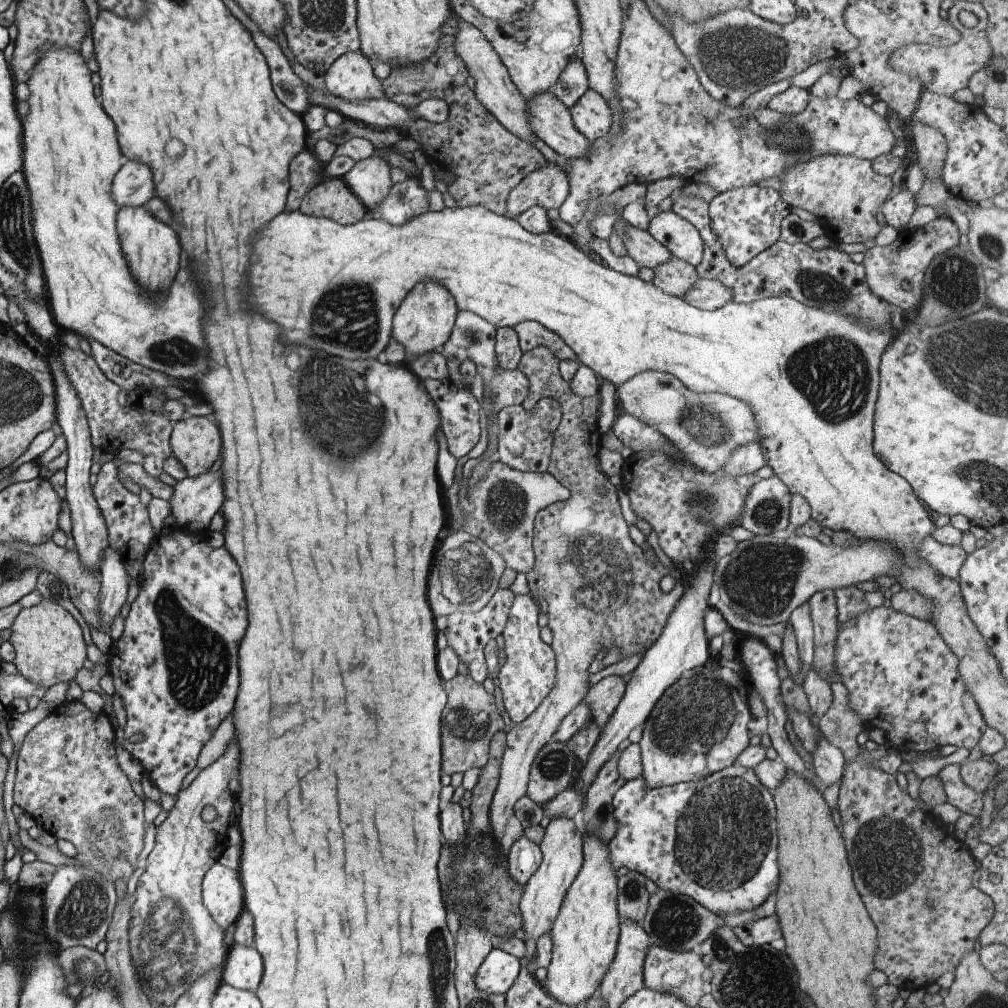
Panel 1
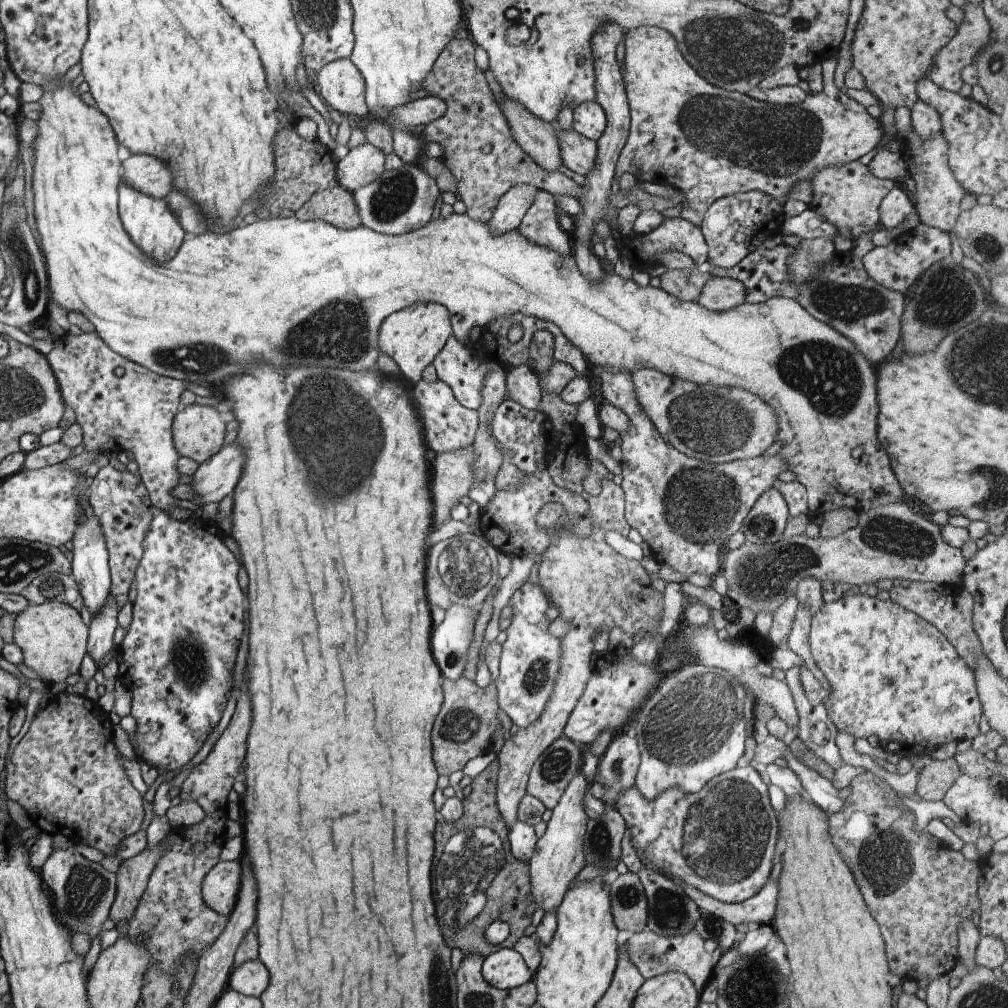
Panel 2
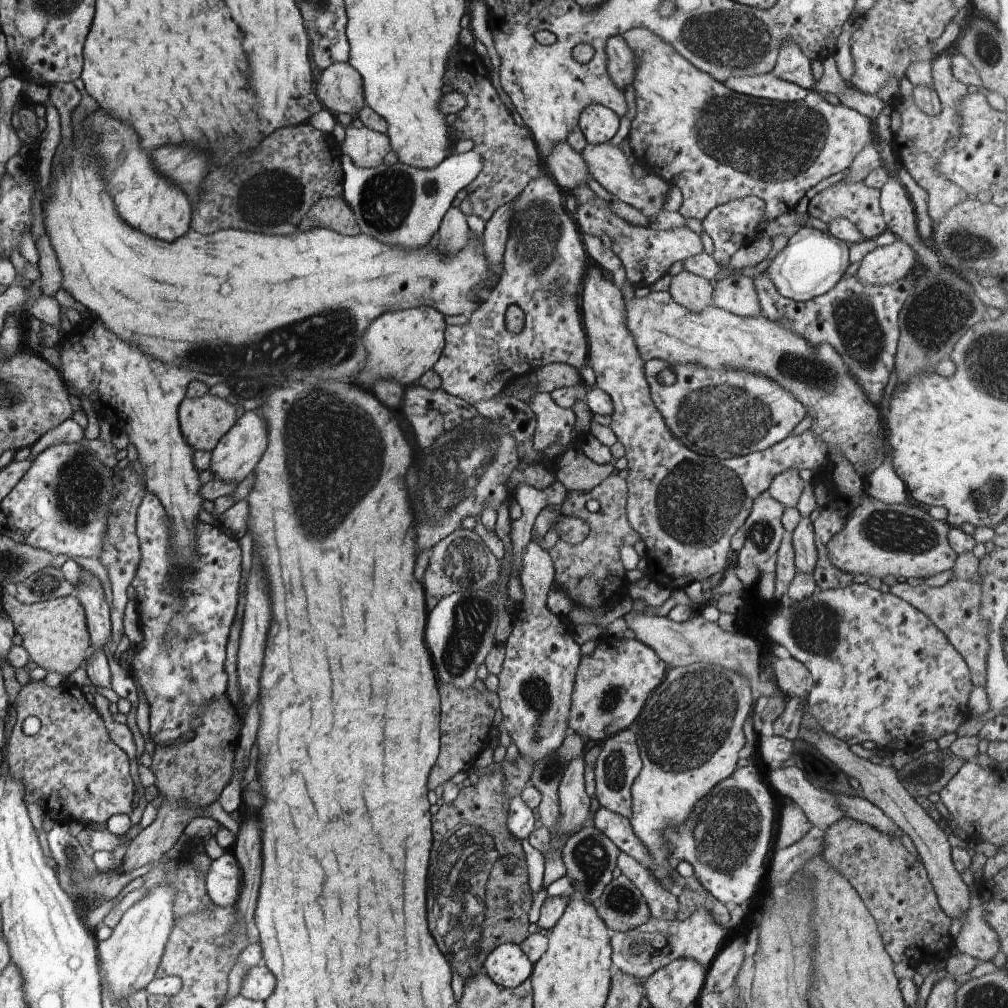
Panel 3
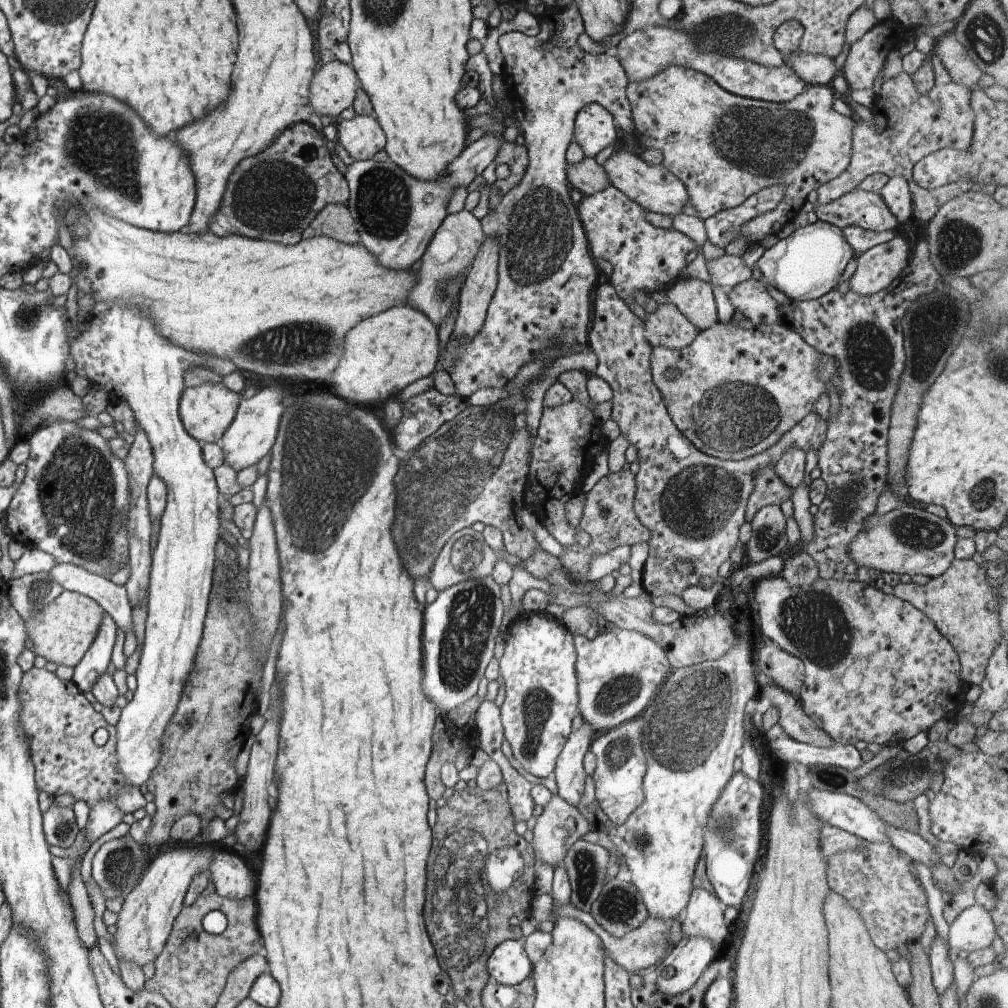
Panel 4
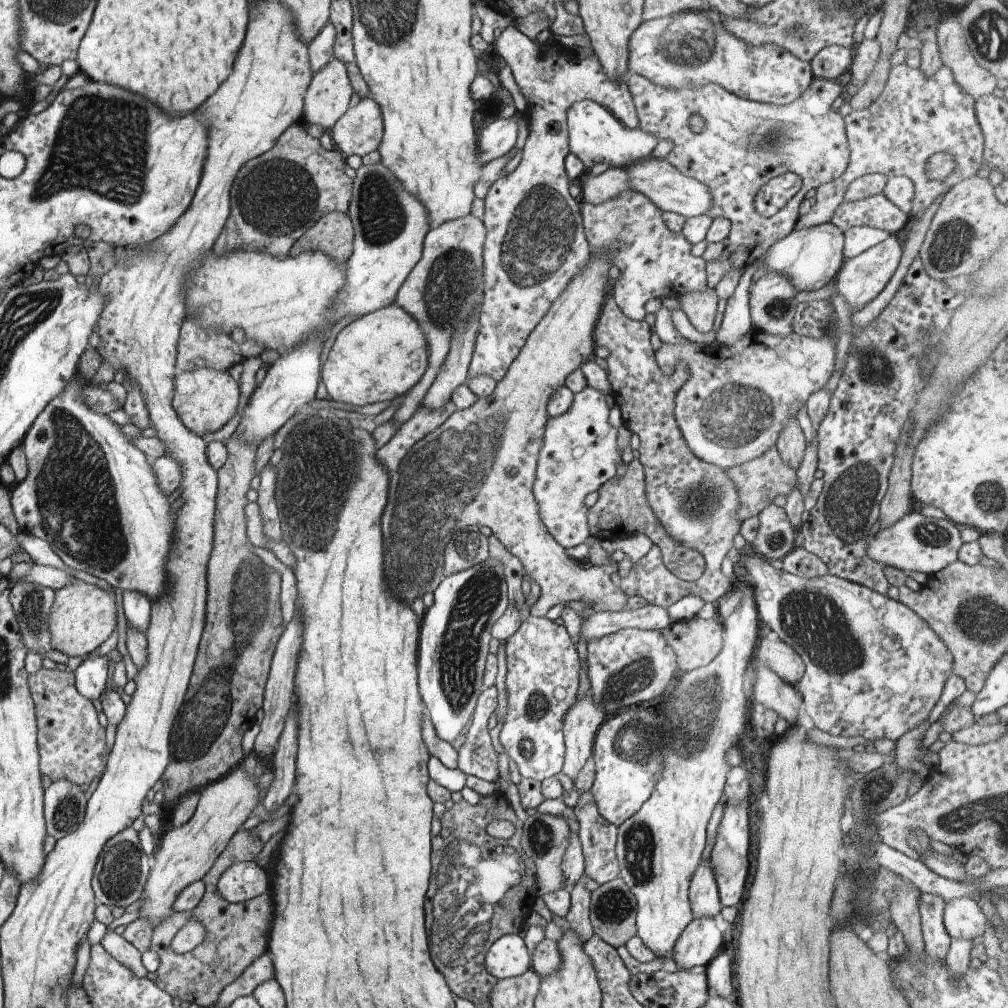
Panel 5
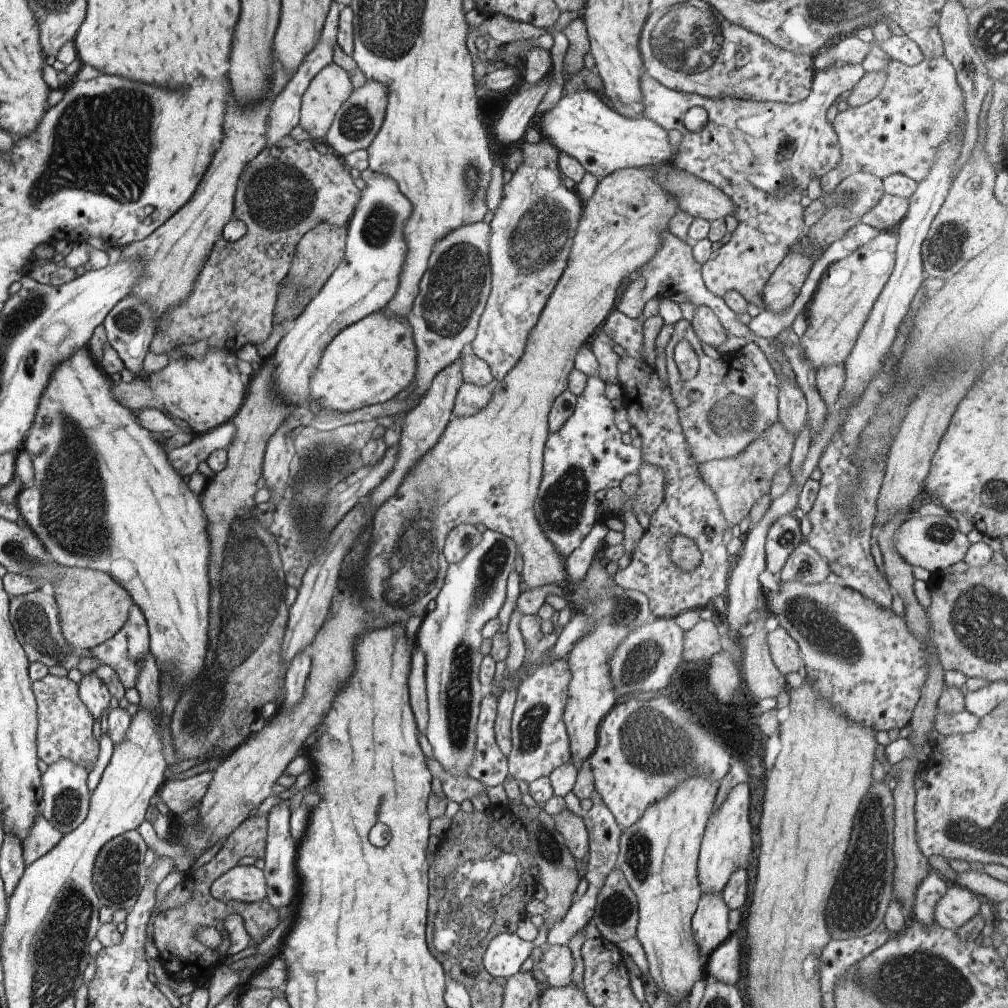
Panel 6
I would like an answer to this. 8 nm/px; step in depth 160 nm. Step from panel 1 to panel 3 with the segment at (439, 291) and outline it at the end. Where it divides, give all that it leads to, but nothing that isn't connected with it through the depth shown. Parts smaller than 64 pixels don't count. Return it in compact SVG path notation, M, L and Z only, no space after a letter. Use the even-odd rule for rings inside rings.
M432 306L382 313L364 331L362 342L367 352L367 366L352 380L352 384L366 390L371 389L378 379L394 379L404 387L417 384L417 380L440 358L446 327L444 315Z

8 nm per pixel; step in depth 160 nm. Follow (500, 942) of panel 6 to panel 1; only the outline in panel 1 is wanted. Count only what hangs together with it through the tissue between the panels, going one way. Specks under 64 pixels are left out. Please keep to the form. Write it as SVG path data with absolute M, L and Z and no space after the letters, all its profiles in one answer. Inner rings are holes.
M494 946L478 968L476 986L483 992L506 995L521 969L520 959Z

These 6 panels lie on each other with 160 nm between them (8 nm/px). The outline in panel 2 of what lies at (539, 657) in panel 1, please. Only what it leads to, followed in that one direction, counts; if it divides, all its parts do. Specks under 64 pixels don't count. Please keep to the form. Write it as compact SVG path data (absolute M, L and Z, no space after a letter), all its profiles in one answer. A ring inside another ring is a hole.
M526 583L520 590L517 590L510 598L512 608L512 621L507 628L507 639L501 650L501 661L499 664L499 675L494 681L497 688L497 701L499 708L504 710L508 718L520 729L529 727L545 710L549 702L553 684L559 669L559 656L561 655L560 641L548 634L550 622L546 619L546 610L551 606L549 598L540 586L532 586Z

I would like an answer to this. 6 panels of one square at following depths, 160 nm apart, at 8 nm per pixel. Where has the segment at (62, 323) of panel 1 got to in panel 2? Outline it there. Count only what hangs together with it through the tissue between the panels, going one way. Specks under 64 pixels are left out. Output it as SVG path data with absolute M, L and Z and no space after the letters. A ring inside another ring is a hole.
M64 75L54 77L52 82L44 83L43 94L39 99L41 113L37 119L37 137L34 141L34 160L32 160L32 188L34 188L34 218L36 228L40 235L40 247L45 260L49 296L60 308L68 312L83 314L95 328L94 332L114 351L126 360L142 365L157 375L170 377L188 383L196 383L199 386L209 388L212 395L225 400L224 388L230 377L242 372L242 368L250 368L250 364L256 362L270 362L274 366L292 366L292 364L306 364L306 366L334 366L334 368L348 368L348 370L368 370L375 368L377 358L380 356L378 333L382 321L393 312L416 302L440 303L450 313L451 329L453 335L459 341L465 341L468 330L474 326L483 327L490 324L497 317L512 316L514 313L522 313L526 316L535 316L543 321L554 323L562 334L575 344L587 358L591 367L601 367L611 373L634 373L638 369L656 369L668 376L678 377L685 381L698 384L710 383L719 387L746 388L747 391L760 396L765 400L778 417L778 430L775 441L782 442L779 450L780 455L787 459L787 468L798 477L796 482L802 484L807 490L808 514L811 518L824 516L834 509L849 508L864 512L875 506L890 503L905 503L904 494L892 467L887 452L879 443L877 437L878 424L878 399L877 399L877 374L878 369L863 354L859 348L851 343L851 340L841 332L836 332L828 323L815 319L805 308L802 308L796 299L788 297L770 297L763 303L742 303L727 311L714 312L701 306L696 301L681 301L674 294L666 292L662 287L643 286L636 284L633 279L625 279L618 274L603 274L597 281L586 278L577 267L575 256L560 255L559 252L531 243L524 239L518 229L505 232L504 235L493 233L488 223L474 220L465 213L452 213L450 216L442 215L435 220L428 221L424 226L402 233L401 235L387 235L376 232L367 226L360 225L353 229L341 229L328 224L323 220L303 221L299 218L276 218L276 220L262 220L258 224L250 224L244 228L228 231L228 234L202 234L192 240L183 240L182 252L166 264L158 264L152 257L144 256L144 250L131 240L131 236L125 229L124 221L120 215L120 184L124 174L124 164L118 158L117 136L108 122L108 118L82 102L80 92L72 87L72 81L64 81ZM242 258L242 260L240 260ZM314 292L314 294L312 294ZM202 310L206 312L204 320L204 332L202 332ZM230 310L230 312L228 312ZM218 312L218 316L216 316ZM356 312L356 314L354 314ZM212 318L212 320L210 320ZM174 350L188 350L186 354L174 354Z

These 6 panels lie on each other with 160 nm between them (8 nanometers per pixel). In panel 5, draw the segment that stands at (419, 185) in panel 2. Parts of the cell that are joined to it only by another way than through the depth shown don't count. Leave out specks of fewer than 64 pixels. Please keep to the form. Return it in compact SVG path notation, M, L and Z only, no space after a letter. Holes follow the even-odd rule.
M516 117L498 119L480 132L477 144L477 157L480 165L486 165L496 158L514 150L518 138ZM381 162L363 164L357 170L347 213L353 222L355 237L353 253L347 261L345 284L329 307L333 326L348 314L360 318L392 305L402 283L418 264L426 233L431 229L427 208Z

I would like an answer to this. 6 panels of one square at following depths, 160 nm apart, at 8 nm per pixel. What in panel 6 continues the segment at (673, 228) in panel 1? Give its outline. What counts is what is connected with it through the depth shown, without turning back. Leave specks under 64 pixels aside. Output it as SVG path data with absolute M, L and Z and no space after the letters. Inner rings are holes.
M669 230L661 234L661 241L655 255L637 271L640 277L628 284L626 290L620 300L615 304L615 307L629 316L630 318L638 318L642 316L644 306L652 300L670 299L675 294L686 294L689 301L695 307L700 305L707 306L714 311L714 314L720 319L722 326L727 331L728 336L736 336L736 338L749 338L751 343L755 343L760 347L768 362L772 365L772 369L777 377L784 377L798 387L795 372L791 367L789 360L773 343L773 339L769 337L756 336L750 329L749 325L743 325L737 317L737 314L726 304L726 301L710 292L710 289L705 285L703 276L701 275L701 265L693 257L693 247L688 242L682 240L672 234Z

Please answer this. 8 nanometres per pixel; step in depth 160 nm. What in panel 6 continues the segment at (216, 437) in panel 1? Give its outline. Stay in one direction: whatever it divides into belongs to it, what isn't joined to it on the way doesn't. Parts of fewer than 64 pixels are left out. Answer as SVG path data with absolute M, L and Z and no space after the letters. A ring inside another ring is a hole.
M209 348L203 362L183 356L156 374L146 375L131 383L120 383L113 388L113 396L127 409L157 408L170 412L193 428L194 434L203 435L223 425L239 411L246 395L247 381L240 376L235 353Z

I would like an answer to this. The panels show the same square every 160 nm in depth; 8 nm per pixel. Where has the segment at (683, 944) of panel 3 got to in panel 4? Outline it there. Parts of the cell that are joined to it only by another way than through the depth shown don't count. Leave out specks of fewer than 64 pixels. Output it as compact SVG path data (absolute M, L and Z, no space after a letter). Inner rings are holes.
M694 889L682 917L683 937L704 937L722 950L727 926L724 925L724 911L720 903L705 889ZM574 904L562 906L562 908L556 912L556 916L557 920L560 917L574 917L584 922L603 940L603 945L605 946L607 954L610 955L610 958L613 958L619 965L622 965L630 974L634 974L635 970L644 970L644 968L650 968L650 966L658 964L660 960L664 960L669 954L669 936L671 931L668 920L649 916L638 928L631 930L629 933L624 934L624 936L615 937L594 920L591 912L584 912L584 910L576 908Z

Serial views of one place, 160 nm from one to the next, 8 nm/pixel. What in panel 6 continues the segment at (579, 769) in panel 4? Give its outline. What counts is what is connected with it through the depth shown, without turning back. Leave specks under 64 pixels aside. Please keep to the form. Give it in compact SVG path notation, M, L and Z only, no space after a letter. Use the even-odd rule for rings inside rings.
M599 553L585 579L568 593L567 598L575 607L575 611L586 612L595 620L591 631L575 644L568 656L572 680L563 719L569 736L570 763L573 765L589 760L597 745L599 724L619 701L609 675L609 656L632 629L640 628L656 619L650 608L649 598L640 591L620 588L606 571L606 562Z

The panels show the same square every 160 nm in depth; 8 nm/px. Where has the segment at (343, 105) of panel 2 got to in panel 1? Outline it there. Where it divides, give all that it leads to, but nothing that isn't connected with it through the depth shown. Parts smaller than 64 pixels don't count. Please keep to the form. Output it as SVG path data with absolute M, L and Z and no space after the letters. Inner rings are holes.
M359 51L340 56L325 73L326 89L332 96L362 102L384 99L382 81L374 76L370 61Z

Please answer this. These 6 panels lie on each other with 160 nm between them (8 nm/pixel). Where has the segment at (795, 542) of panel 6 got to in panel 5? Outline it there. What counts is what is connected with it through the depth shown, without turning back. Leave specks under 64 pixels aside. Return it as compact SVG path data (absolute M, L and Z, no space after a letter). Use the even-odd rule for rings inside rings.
M774 503L761 510L758 520L760 524L752 543L752 552L766 561L778 564L794 550L797 532L792 528L785 509Z

